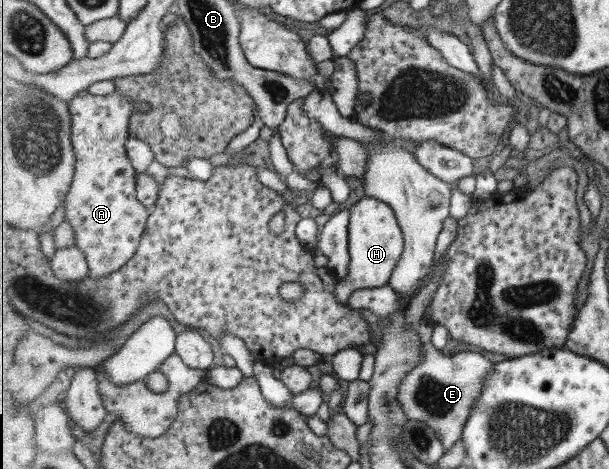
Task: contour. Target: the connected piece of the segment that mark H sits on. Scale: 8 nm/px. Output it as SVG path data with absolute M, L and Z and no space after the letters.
M365 196L354 203L349 211L351 261L346 278L339 281L336 289L340 304L348 303L351 294L359 288L375 289L388 286L405 249L403 229L390 204L378 198Z

